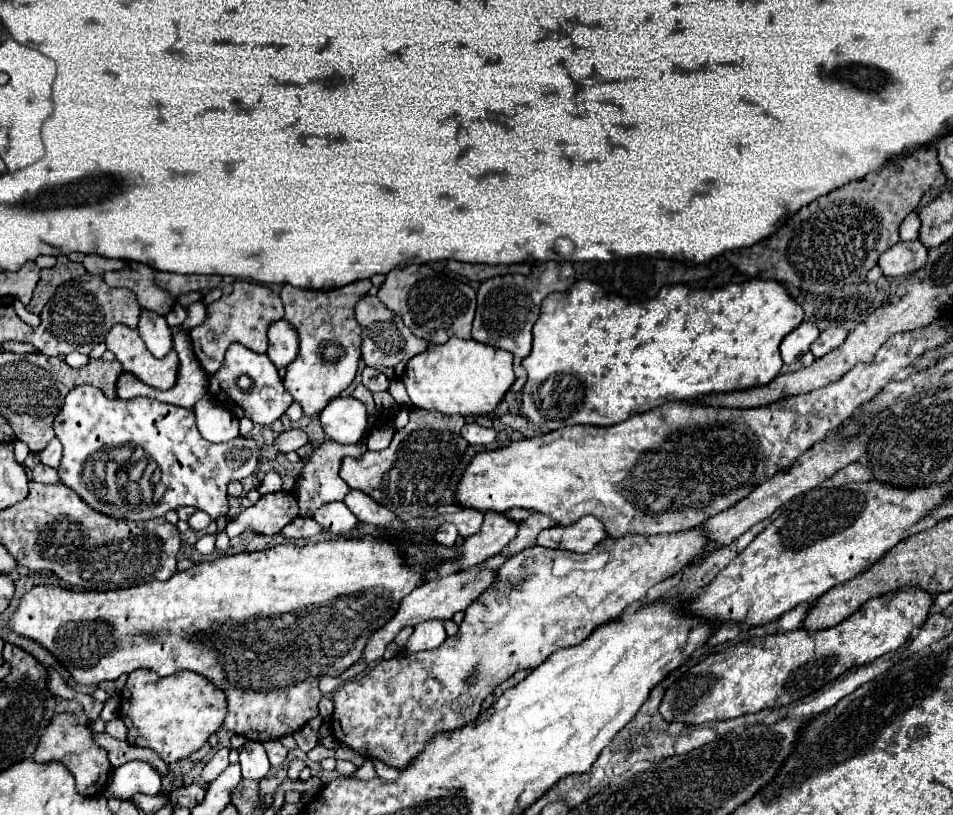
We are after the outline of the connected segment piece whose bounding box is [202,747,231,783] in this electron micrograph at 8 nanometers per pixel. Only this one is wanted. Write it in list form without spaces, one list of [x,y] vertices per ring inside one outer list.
[[[222,748],[216,755],[214,755],[214,759],[210,761],[210,763],[206,763],[204,765],[204,769],[202,769],[202,777],[208,781],[208,783],[212,783],[224,769],[228,767],[229,762],[229,753],[230,748]]]

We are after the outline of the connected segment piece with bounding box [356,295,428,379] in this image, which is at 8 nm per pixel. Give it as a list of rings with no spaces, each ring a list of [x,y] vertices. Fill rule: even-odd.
[[[366,295],[362,301],[358,301],[358,305],[356,305],[356,321],[360,323],[360,327],[364,331],[362,361],[368,367],[374,367],[374,369],[382,371],[388,379],[400,379],[404,375],[408,359],[412,359],[414,355],[418,355],[418,353],[422,353],[422,351],[428,349],[428,343],[424,339],[414,337],[412,331],[408,331],[404,327],[400,315],[396,315],[390,309],[386,309],[380,303],[378,297]]]

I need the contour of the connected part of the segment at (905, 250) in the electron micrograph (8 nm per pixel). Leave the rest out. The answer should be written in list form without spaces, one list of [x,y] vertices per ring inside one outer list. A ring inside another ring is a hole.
[[[900,241],[880,255],[878,265],[886,277],[900,277],[918,271],[928,257],[928,249],[916,241]]]

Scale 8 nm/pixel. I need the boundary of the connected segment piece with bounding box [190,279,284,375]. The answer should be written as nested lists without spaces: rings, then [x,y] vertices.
[[[238,279],[234,283],[234,291],[228,297],[220,297],[218,301],[210,303],[206,309],[206,321],[194,329],[190,329],[192,349],[196,353],[196,359],[200,361],[202,369],[206,373],[216,373],[224,361],[224,353],[232,343],[242,343],[244,347],[266,353],[268,349],[268,337],[266,331],[274,321],[280,321],[284,317],[284,305],[280,295],[270,291],[270,287]]]

